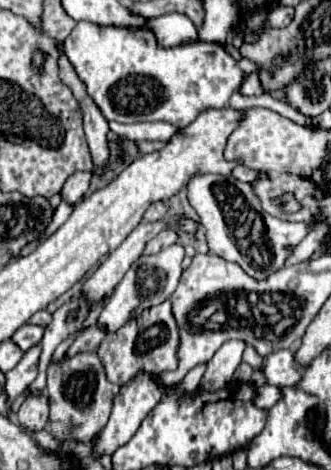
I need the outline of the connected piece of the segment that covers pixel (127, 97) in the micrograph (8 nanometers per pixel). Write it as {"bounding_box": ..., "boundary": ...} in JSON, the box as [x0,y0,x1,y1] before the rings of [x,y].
{"bounding_box":[64,22,244,128],"boundary":[[[78,22],[64,42],[64,54],[70,64],[74,64],[74,72],[78,72],[78,78],[86,84],[88,96],[96,102],[106,120],[122,124],[160,120],[186,128],[186,124],[192,124],[200,112],[206,112],[206,108],[226,108],[230,96],[244,80],[244,72],[238,62],[224,50],[222,44],[198,40],[176,48],[162,48],[156,44],[156,38],[148,28],[116,28]]]}

